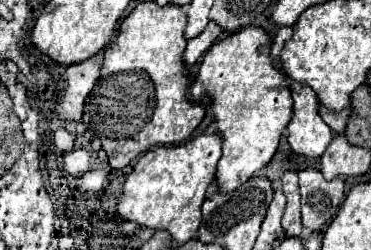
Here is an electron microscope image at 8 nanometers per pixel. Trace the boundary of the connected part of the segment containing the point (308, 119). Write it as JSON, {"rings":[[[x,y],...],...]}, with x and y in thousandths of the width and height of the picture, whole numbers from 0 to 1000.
{"rings":[[[787,332],[782,340],[782,364],[787,364],[787,396],[792,396],[792,468],[776,492],[776,572],[809,620],[825,620],[825,628],[868,628],[873,604],[884,596],[889,564],[900,556],[900,524],[868,484],[868,468],[857,452],[863,396],[857,396],[857,380],[836,348],[809,340],[809,332]]]}

